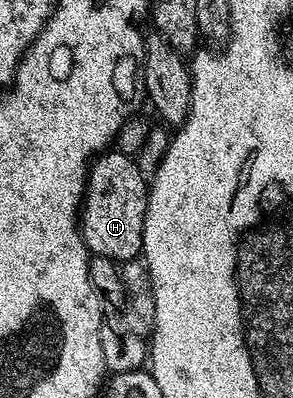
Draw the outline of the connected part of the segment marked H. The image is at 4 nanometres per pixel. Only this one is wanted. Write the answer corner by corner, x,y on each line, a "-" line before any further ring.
111,148
99,155
87,172
87,191
83,194
81,207
81,233
88,251
97,257
107,257
116,264
134,262
143,253
143,229
147,211
149,184
141,178
136,159
129,154

